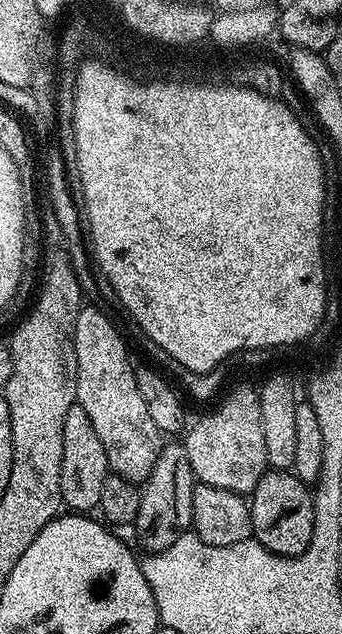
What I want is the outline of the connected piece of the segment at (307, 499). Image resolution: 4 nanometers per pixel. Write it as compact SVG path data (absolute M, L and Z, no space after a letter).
M267 470L249 497L250 531L272 554L299 556L308 550L314 529L314 493L290 470Z

